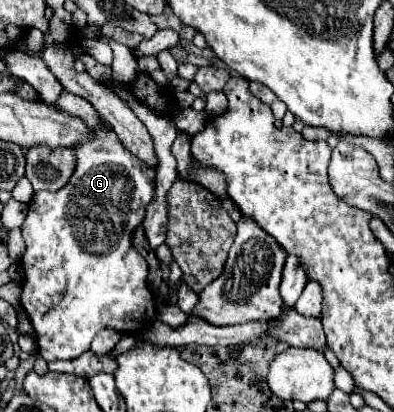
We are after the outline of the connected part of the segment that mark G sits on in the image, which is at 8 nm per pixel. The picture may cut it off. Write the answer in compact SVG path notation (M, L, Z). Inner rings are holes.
M64 91L56 101L56 107L86 119L96 137L74 147L78 165L66 187L56 193L34 193L32 201L28 203L26 221L22 225L26 251L20 261L24 269L20 303L30 317L34 331L38 333L40 355L46 361L74 359L82 355L90 349L90 343L100 329L110 327L122 333L140 331L148 329L154 323L154 317L157 317L155 296L147 280L148 263L132 247L132 233L142 223L146 207L154 195L156 173L150 171L142 161L134 159L134 155L122 147L118 135L114 135L114 131L102 123L86 99Z

